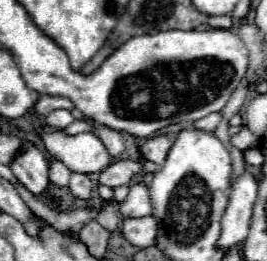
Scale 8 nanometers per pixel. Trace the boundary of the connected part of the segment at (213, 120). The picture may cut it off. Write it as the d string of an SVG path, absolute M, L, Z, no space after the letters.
M209 113L207 117L203 117L203 119L199 119L197 123L193 123L197 129L207 129L207 131L215 131L217 129L217 125L219 125L219 121L221 121L221 113Z

